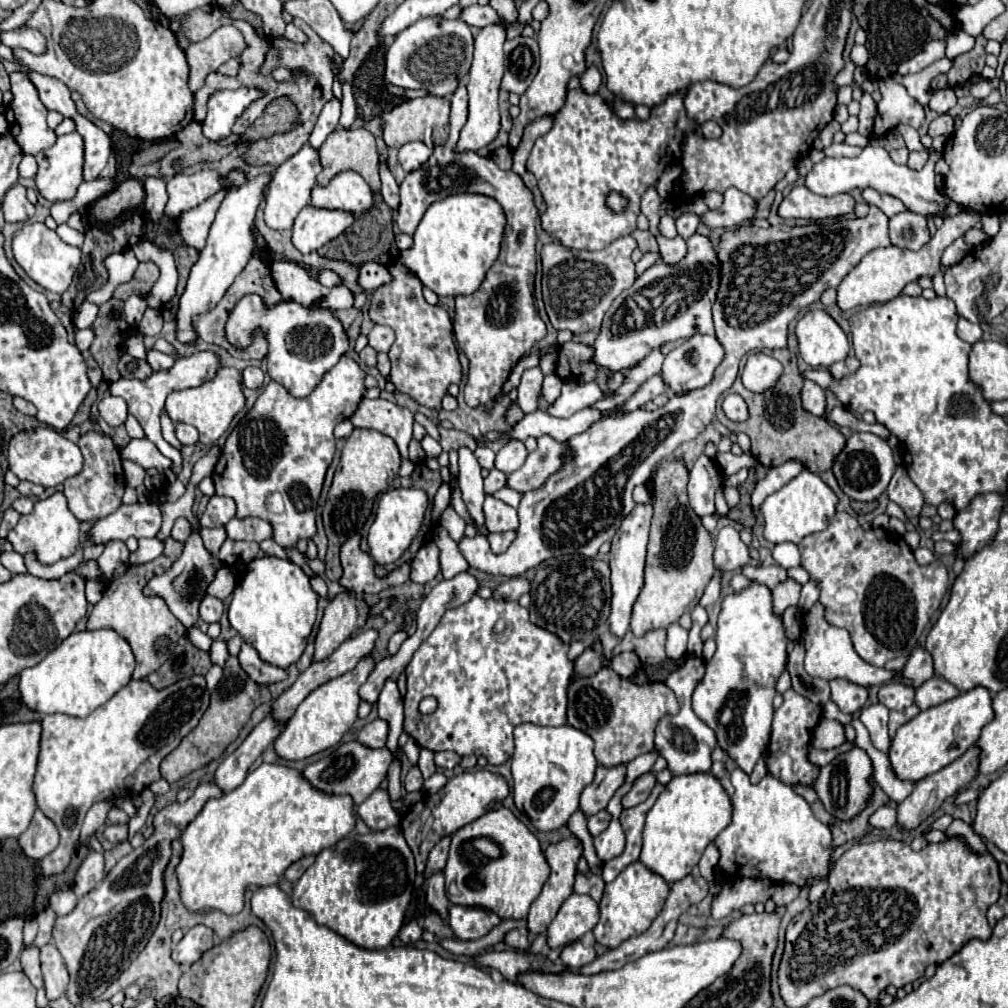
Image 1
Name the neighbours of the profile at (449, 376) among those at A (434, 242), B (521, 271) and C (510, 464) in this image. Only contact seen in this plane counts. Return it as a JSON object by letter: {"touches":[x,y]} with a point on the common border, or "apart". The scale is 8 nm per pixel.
{"A":{"touches":[412,272]},"B":{"touches":[453,334]},"C":"apart"}

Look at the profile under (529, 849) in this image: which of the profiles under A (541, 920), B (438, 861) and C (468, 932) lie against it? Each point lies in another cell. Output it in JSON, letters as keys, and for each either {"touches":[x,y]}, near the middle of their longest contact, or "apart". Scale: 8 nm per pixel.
{"A":{"touches":[542,885]},"B":{"touches":[449,848]},"C":{"touches":[479,907]}}

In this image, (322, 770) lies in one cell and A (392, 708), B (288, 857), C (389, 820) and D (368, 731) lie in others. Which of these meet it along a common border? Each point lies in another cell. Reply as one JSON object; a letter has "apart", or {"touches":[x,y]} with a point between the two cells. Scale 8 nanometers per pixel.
{"A":{"touches":[390,749]},"B":{"touches":[327,792]},"C":{"touches":[367,796]},"D":{"touches":[366,745]}}

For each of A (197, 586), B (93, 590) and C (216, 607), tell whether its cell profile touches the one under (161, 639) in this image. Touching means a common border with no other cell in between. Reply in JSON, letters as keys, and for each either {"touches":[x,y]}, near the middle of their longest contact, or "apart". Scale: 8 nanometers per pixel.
{"A":{"touches":[162,597]},"B":{"touches":[100,597]},"C":"apart"}

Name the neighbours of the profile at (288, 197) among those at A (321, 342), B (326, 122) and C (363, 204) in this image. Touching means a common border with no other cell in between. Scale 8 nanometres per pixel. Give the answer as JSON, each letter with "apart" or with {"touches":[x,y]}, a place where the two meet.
{"A":"apart","B":{"touches":[312,146]},"C":{"touches":[311,193]}}

